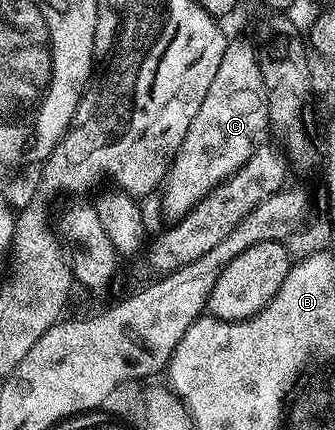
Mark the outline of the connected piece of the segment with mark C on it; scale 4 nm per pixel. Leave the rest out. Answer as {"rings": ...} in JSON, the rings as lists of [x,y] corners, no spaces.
{"rings":[[[231,41],[227,45],[224,60],[220,60],[220,68],[216,68],[216,77],[208,87],[208,96],[204,96],[204,104],[200,104],[200,112],[196,112],[176,152],[168,174],[170,191],[164,204],[170,220],[183,218],[212,188],[231,178],[252,156],[254,147],[263,141],[262,133],[270,126],[268,96],[260,76],[258,55],[247,42]]]}

